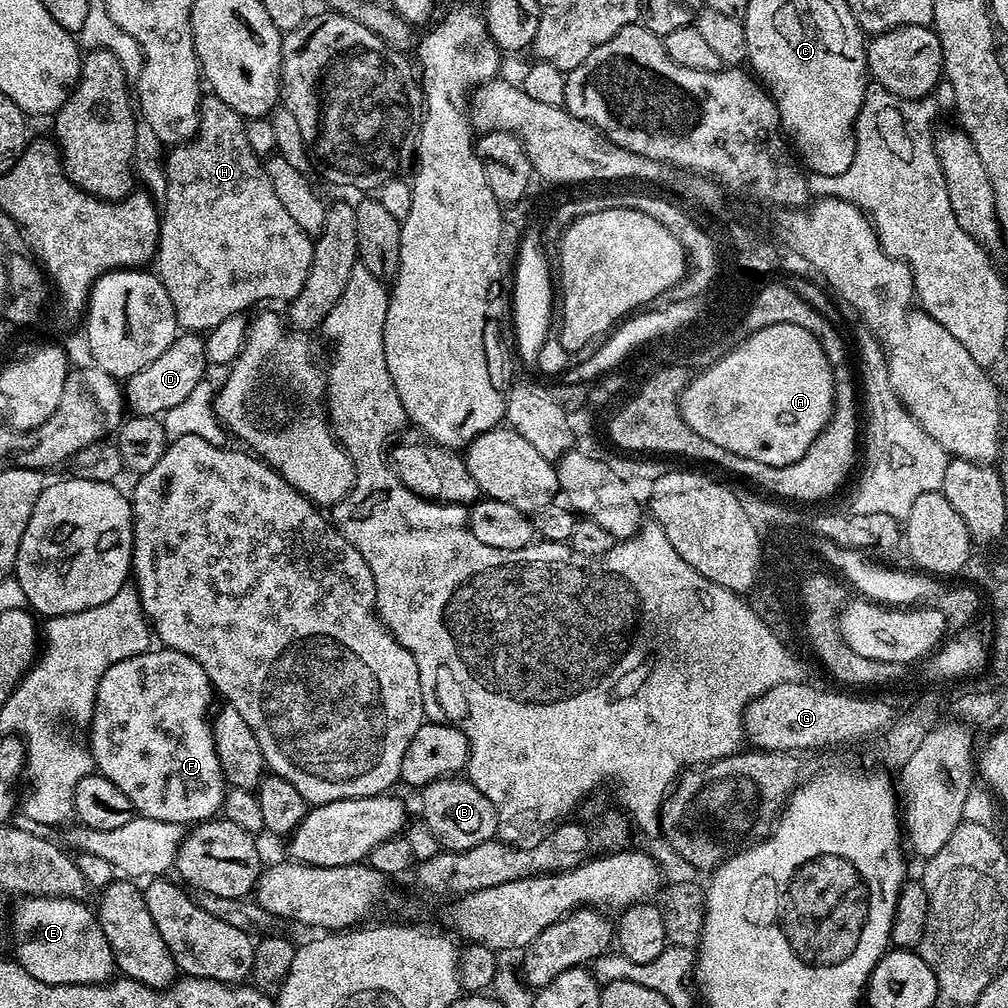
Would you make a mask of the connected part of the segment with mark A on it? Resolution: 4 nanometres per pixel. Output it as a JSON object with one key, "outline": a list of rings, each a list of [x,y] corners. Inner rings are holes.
{"outline":[[[778,324],[768,326],[766,329],[753,332],[752,335],[745,335],[741,344],[737,343],[730,352],[717,361],[703,369],[699,374],[693,375],[692,381],[684,387],[684,392],[680,395],[680,413],[684,421],[694,430],[694,434],[702,434],[702,438],[707,438],[717,446],[726,446],[730,453],[741,455],[744,460],[753,460],[758,463],[765,463],[766,466],[775,468],[790,466],[794,462],[801,460],[810,450],[810,446],[823,434],[824,428],[832,420],[832,407],[834,406],[834,394],[836,393],[836,383],[832,373],[832,363],[828,361],[828,355],[824,352],[824,347],[810,334],[810,330],[802,330],[802,326],[797,324]]]}

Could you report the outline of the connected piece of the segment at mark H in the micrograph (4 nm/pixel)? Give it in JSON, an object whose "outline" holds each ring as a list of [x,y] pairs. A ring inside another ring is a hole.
{"outline":[[[208,94],[200,101],[200,125],[195,136],[187,144],[177,144],[167,153],[164,169],[166,170],[166,198],[162,201],[162,215],[160,218],[160,241],[156,247],[154,261],[155,275],[160,277],[162,286],[166,286],[166,294],[170,294],[170,302],[174,306],[177,325],[181,329],[197,334],[207,333],[220,322],[230,318],[231,315],[247,313],[251,304],[260,304],[263,300],[284,300],[290,302],[306,286],[306,274],[310,274],[312,265],[313,237],[305,234],[302,226],[286,214],[286,206],[278,202],[274,195],[274,186],[270,186],[270,178],[266,174],[261,157],[250,150],[250,141],[246,139],[244,125],[245,117],[238,115],[222,98],[215,94]]]}

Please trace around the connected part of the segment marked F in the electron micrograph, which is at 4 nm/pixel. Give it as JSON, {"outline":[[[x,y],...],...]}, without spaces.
{"outline":[[[153,647],[122,662],[114,662],[102,674],[90,725],[92,762],[99,775],[110,778],[130,798],[139,815],[158,822],[195,826],[202,820],[213,819],[223,809],[226,781],[212,733],[212,696],[214,689],[206,670],[202,670],[193,656],[173,648]]]}

